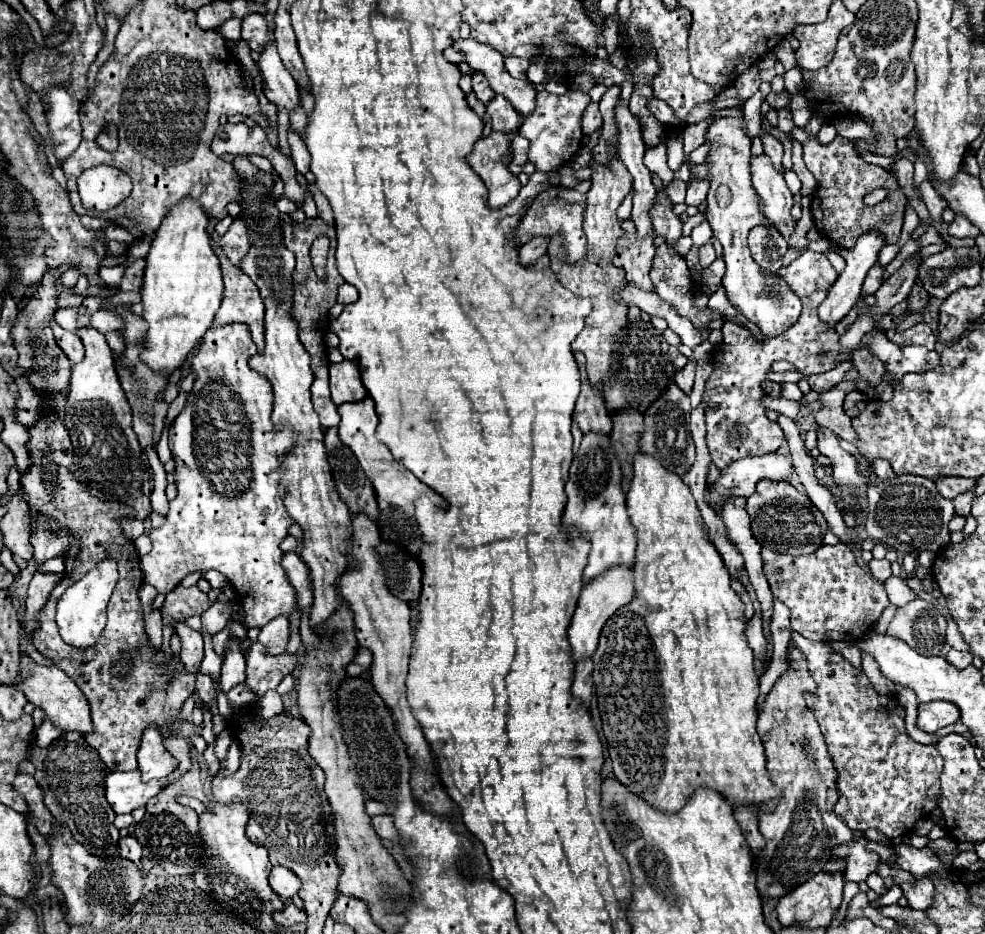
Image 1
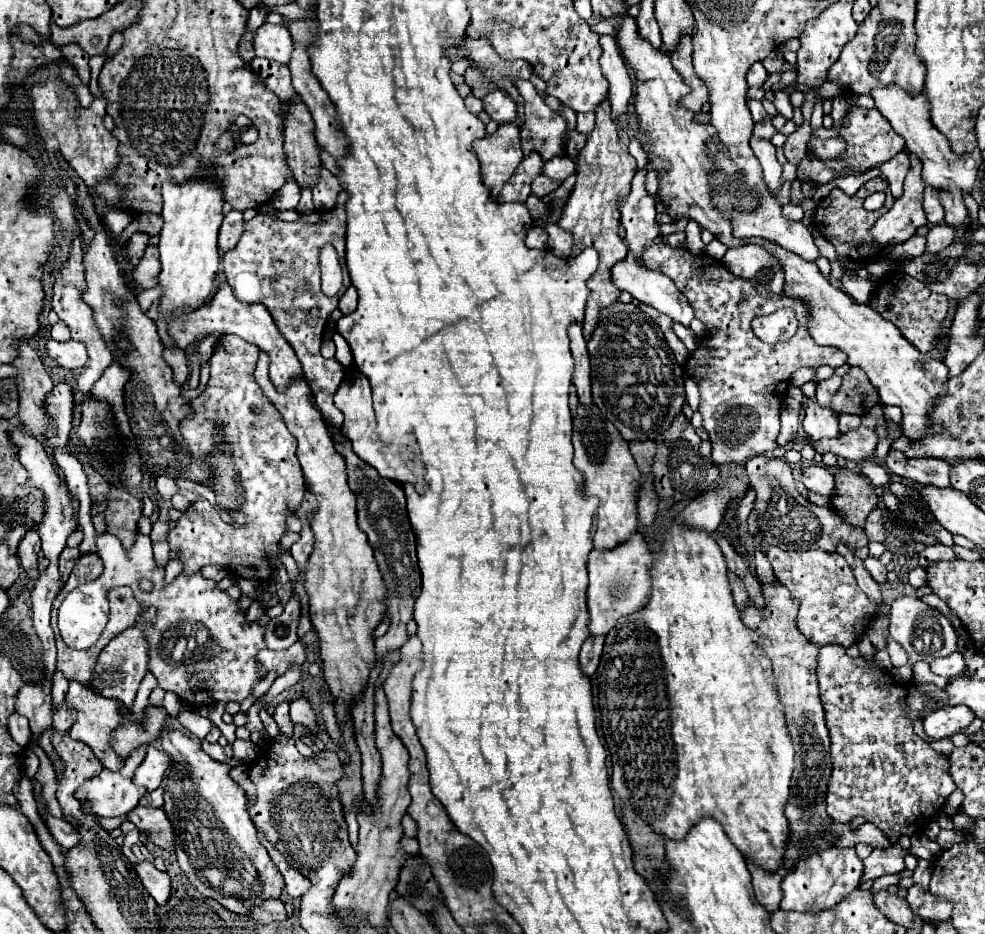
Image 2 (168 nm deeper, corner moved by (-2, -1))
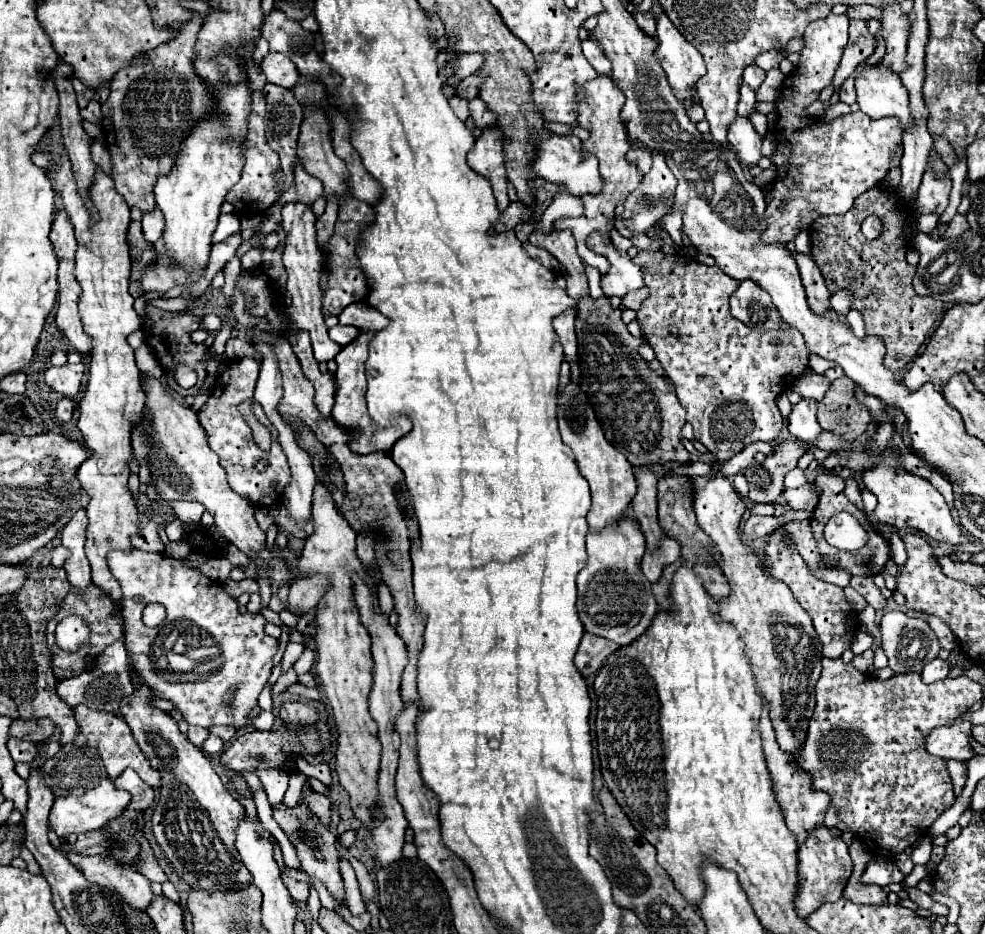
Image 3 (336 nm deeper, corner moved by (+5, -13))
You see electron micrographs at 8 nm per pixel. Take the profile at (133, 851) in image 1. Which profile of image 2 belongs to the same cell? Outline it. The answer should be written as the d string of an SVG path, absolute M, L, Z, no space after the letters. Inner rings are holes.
M144 861L144 863L138 863L136 865L136 871L138 871L138 877L142 879L146 891L156 899L156 903L160 905L166 905L168 899L170 899L170 877L168 873L162 873L158 871L152 863Z

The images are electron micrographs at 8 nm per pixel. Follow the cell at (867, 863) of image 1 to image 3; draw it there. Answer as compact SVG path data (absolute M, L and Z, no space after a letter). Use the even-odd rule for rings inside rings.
M875 857L869 861L869 867L865 867L863 875L861 875L861 883L863 885L879 885L879 887L887 887L889 883L901 883L905 877L903 873L897 869L893 859L885 859L885 857Z

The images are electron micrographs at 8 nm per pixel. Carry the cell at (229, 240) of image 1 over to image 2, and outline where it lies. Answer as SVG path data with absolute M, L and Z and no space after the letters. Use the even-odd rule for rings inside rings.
M336 205L336 211L314 211L310 215L300 215L292 223L286 223L286 221L282 221L278 217L270 217L270 215L256 215L252 221L244 223L244 233L242 233L238 245L224 255L222 271L224 271L224 277L226 277L228 285L232 287L234 295L240 301L244 301L244 303L262 303L262 305L268 307L268 311L274 317L280 333L294 347L294 351L296 351L296 355L302 363L302 369L304 369L304 375L306 375L308 385L312 389L316 405L320 407L322 415L326 417L326 421L330 425L340 427L342 421L344 421L344 415L342 415L340 409L334 407L332 397L336 393L336 387L344 379L344 367L336 359L324 359L320 355L324 325L328 321L328 315L338 307L338 301L342 297L342 293L338 293L334 297L326 297L320 291L320 249L328 243L336 249L342 271L344 271L342 289L348 289L350 287L350 275L348 275L348 269L346 269L346 209L344 209L344 205ZM274 289L292 289L292 293L290 293L292 297L284 297L284 295L276 297Z

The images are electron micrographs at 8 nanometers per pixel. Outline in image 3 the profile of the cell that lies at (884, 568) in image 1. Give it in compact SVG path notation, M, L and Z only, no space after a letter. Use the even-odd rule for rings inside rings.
M857 575L851 577L851 587L865 597L865 601L873 607L873 609L883 609L885 607L885 597L881 595L879 587L873 583L871 575Z

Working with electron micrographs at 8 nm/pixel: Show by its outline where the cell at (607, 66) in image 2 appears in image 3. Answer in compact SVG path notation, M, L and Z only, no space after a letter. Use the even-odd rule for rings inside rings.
M587 39L587 41L583 41L583 55L587 57L587 61L595 67L595 71L599 73L599 75L607 75L607 77L611 77L611 63L609 63L609 59L603 55L603 51L601 51L601 47L595 43L595 41L591 41L591 39Z

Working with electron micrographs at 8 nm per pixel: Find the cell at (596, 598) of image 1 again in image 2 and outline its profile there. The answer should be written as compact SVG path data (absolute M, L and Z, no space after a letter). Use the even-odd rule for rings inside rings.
M640 531L630 535L624 543L612 549L592 549L588 557L588 611L590 611L590 635L606 635L616 619L640 611L650 601L652 585L650 585L650 563L652 553L648 551L648 543Z

